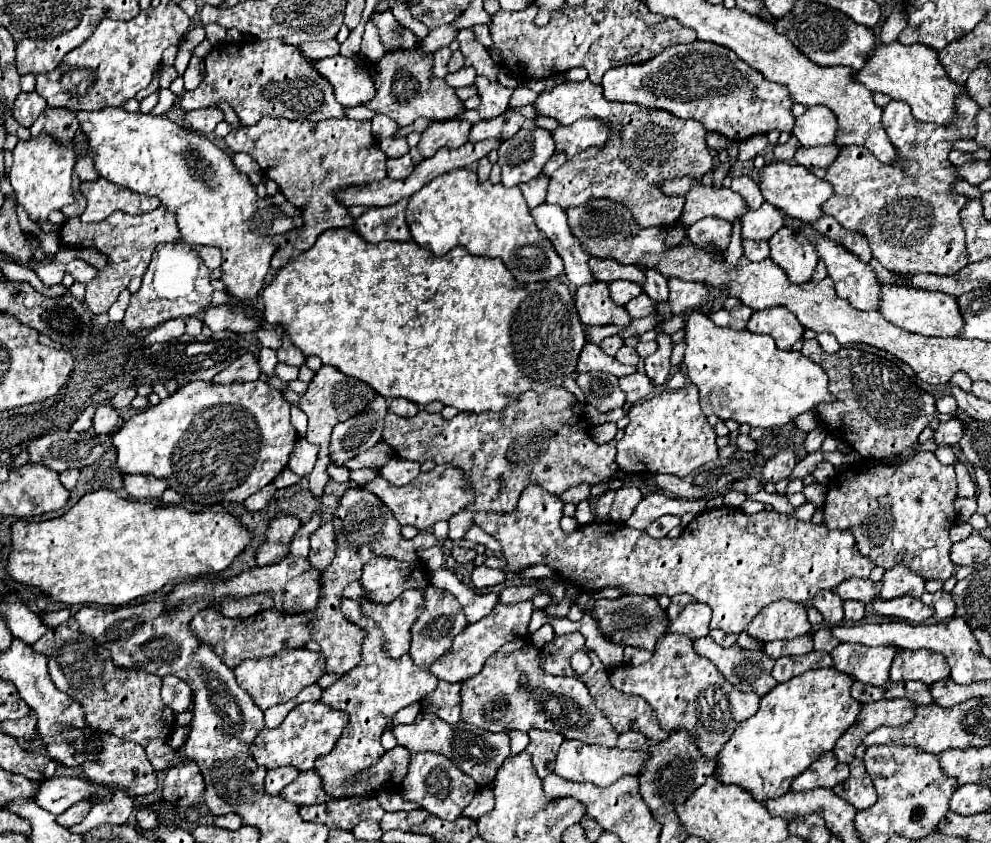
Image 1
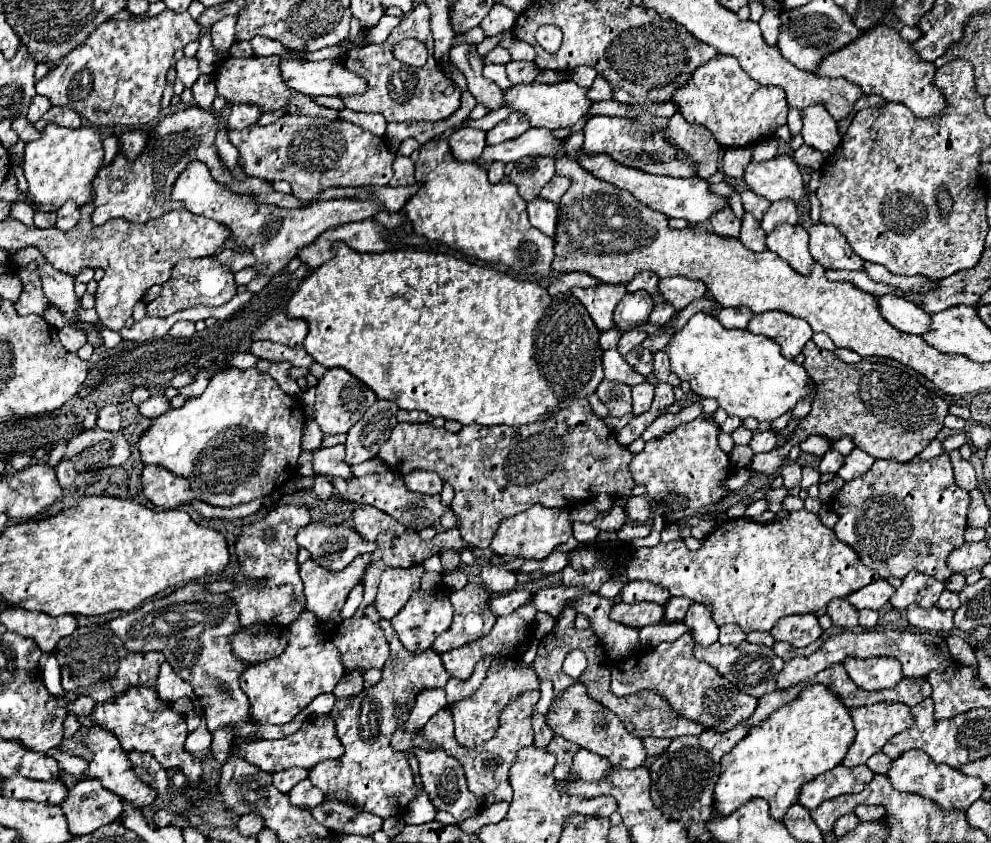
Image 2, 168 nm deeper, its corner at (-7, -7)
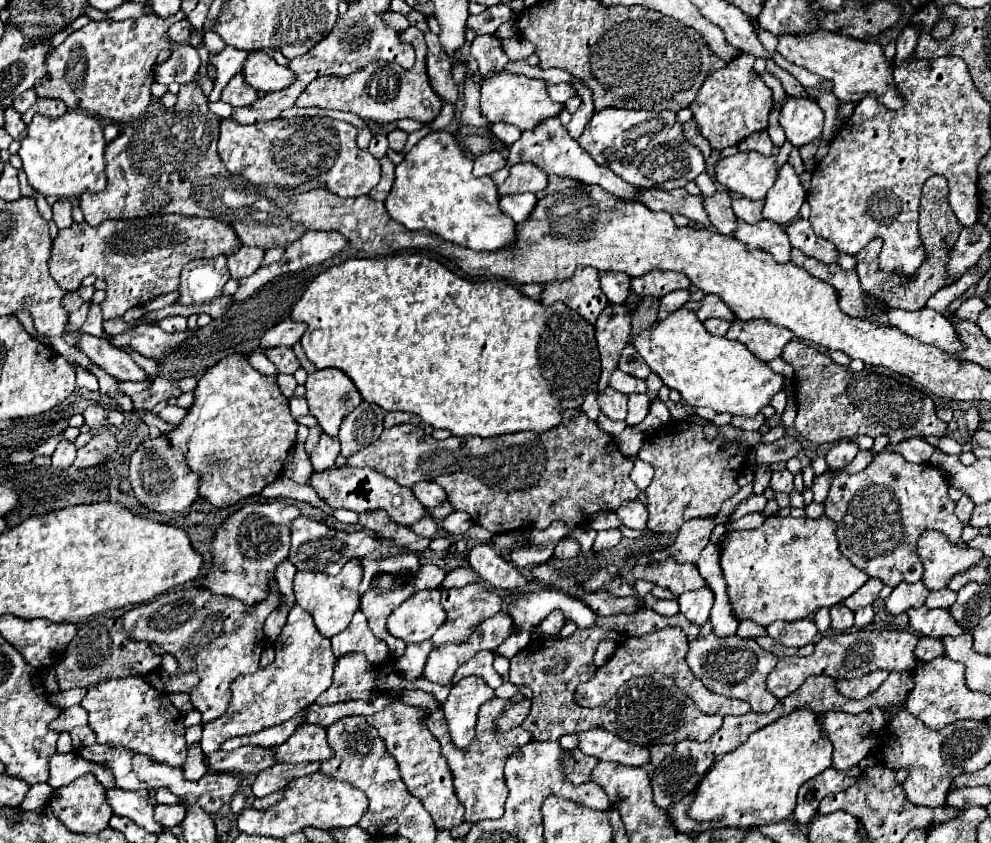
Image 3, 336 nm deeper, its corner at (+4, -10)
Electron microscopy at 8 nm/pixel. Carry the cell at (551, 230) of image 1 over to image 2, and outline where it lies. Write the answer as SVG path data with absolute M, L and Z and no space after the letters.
M536 197L536 199L528 201L526 213L528 213L528 219L530 219L532 227L540 229L548 237L554 237L554 231L556 231L556 215L558 215L556 203Z

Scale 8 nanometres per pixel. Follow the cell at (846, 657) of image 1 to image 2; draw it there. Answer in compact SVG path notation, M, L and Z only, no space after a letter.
M848 657L844 661L844 669L860 689L868 691L890 689L904 677L900 663L892 657L872 657L872 659Z

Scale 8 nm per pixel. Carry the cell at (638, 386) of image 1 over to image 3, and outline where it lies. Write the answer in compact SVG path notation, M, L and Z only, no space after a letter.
M629 394L629 402L627 402L627 418L625 418L625 422L629 424L629 426L633 426L635 422L641 422L645 416L647 416L647 412L649 412L649 396L647 394Z

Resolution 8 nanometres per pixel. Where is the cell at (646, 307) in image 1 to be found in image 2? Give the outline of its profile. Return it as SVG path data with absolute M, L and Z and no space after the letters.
M660 303L654 307L654 311L650 313L650 323L656 323L656 325L666 325L672 315L674 315L674 307L670 303Z

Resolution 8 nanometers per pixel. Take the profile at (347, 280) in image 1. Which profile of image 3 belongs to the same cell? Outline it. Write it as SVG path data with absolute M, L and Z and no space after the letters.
M405 252L397 256L385 256L385 258L355 258L355 260L345 260L339 266L331 266L307 286L305 294L293 306L291 318L307 324L307 330L301 338L301 346L305 350L305 356L317 368L339 368L353 380L363 400L373 402L387 412L399 410L399 412L417 414L433 428L447 428L455 436L489 438L489 436L511 434L521 430L535 430L535 432L551 430L553 426L561 422L561 410L579 408L587 394L597 392L597 382L601 374L595 328L589 322L585 322L577 312L573 312L569 306L565 306L563 302L555 302L551 306L533 302L531 298L525 298L525 294L521 294L517 288L501 280L471 282L465 278L459 278L441 262L427 258L423 254Z

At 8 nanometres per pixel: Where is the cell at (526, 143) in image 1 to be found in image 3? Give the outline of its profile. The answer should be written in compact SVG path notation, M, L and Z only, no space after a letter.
M533 162L515 164L511 166L509 178L499 186L499 194L521 194L521 192L539 192L547 188L547 174L545 170L539 170Z

